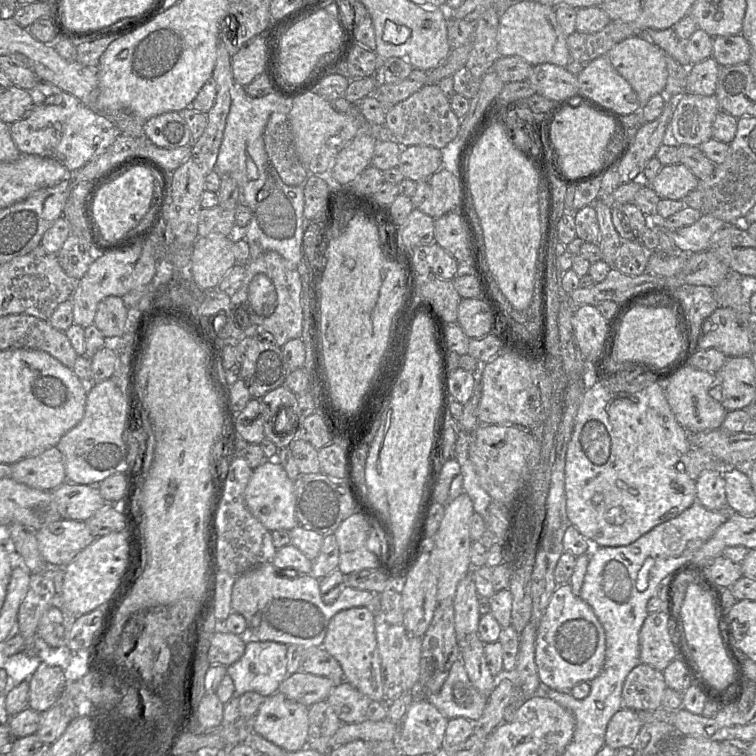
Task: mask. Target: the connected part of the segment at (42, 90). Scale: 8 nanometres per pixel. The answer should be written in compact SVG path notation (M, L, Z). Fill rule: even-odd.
M40 81L28 92L33 100L32 110L26 111L21 120L10 125L12 140L21 154L54 159L62 163L69 171L73 171L104 153L117 136L121 134L114 123L100 115L100 112L95 112L86 107L76 97L50 83ZM51 96L61 97L62 103L58 105L45 105L44 101Z

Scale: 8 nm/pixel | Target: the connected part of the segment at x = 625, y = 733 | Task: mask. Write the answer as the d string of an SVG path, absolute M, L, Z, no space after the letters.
M627 707L621 708L608 722L605 745L615 750L634 746L642 726L643 723L637 711Z

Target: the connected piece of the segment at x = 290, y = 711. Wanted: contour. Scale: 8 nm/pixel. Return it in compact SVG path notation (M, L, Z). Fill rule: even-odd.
M276 692L264 699L254 716L254 733L279 746L286 752L304 749L308 741L308 707L287 699Z

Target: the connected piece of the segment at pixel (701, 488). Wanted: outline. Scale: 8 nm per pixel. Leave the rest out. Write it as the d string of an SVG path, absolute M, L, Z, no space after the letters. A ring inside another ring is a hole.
M706 470L696 480L697 501L706 509L727 509L725 479L722 470Z

